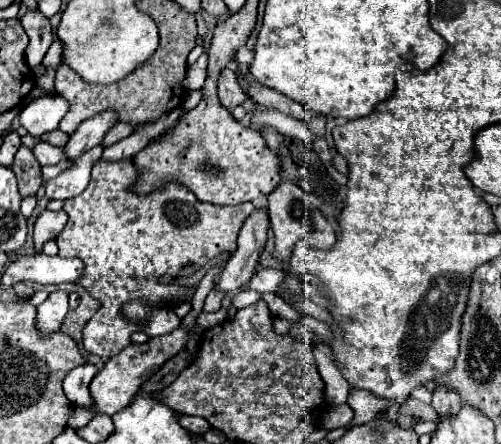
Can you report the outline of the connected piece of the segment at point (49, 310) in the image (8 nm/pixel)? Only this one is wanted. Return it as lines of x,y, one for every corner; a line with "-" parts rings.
52,291
48,299
38,307
38,329
42,335
60,331
60,323
68,313
68,293

